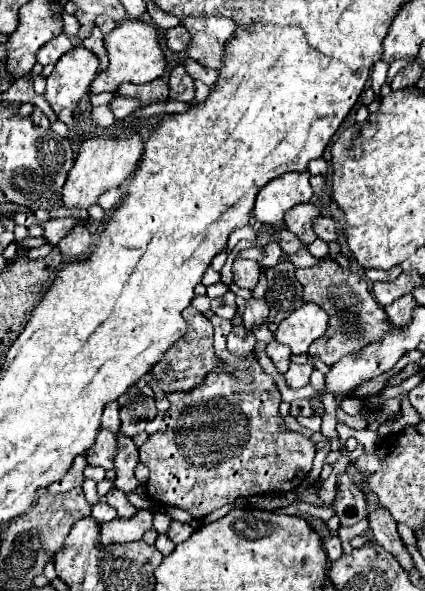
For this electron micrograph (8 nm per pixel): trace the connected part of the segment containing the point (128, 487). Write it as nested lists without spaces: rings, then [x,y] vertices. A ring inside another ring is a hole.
[[[118,434],[118,454],[116,454],[116,482],[114,486],[122,492],[134,492],[138,486],[138,480],[134,478],[134,470],[140,464],[138,458],[138,446],[132,442],[132,438]]]

